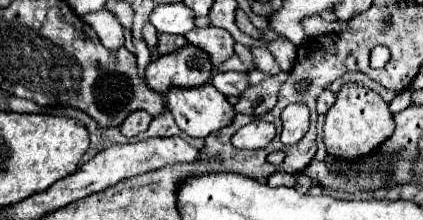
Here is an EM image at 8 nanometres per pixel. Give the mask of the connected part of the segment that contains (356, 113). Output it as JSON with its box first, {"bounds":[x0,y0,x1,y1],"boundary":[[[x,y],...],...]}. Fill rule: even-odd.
{"bounds":[324,82,392,158],"boundary":[[[348,82],[340,88],[334,106],[326,112],[324,144],[328,154],[342,158],[360,158],[364,154],[370,154],[384,140],[384,136],[392,134],[392,130],[392,112],[388,110],[388,104],[382,100],[382,96],[368,86]]]}

